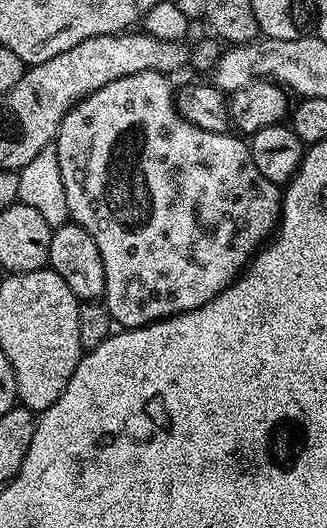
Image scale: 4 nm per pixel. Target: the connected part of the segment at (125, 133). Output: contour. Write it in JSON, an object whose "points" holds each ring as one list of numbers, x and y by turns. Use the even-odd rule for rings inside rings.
{"points":[[145,70,136,72,132,76,124,76,120,80,112,80,112,84,104,84,104,88,82,98,66,113,58,129,58,136,52,143,56,148,56,160,60,164,60,180,64,180,64,196,68,196,70,221,84,228,84,232,88,232,88,236,96,240,96,248,100,248,106,285,104,305,110,314,111,323,122,328,147,326,159,322,162,318,192,312,208,304,208,300,212,300,224,288,231,286,235,278,250,265,251,258,277,231,282,213,280,186,268,180,260,169,256,168,249,145,233,133,204,132,204,128,188,124,188,120,184,120,176,108,174,103,176,90,173,85,170,87,170,82,171,79,165,74,155,70]]}

